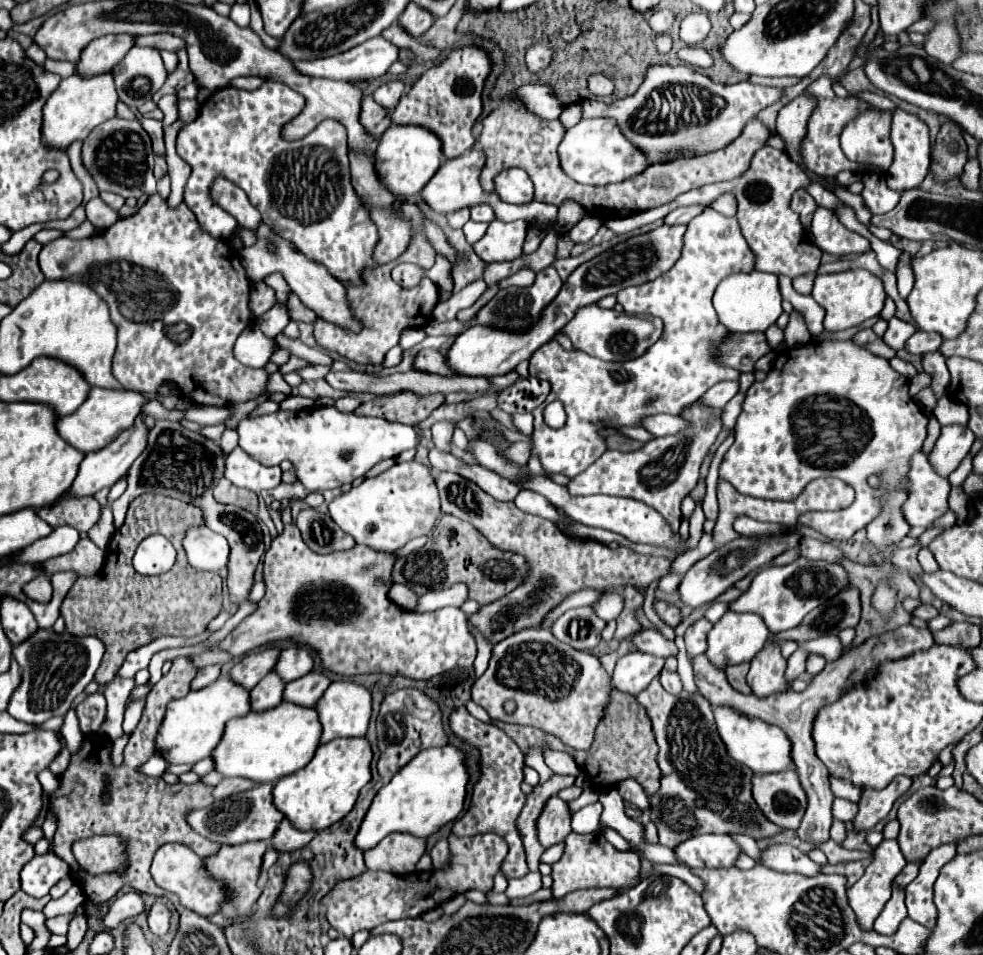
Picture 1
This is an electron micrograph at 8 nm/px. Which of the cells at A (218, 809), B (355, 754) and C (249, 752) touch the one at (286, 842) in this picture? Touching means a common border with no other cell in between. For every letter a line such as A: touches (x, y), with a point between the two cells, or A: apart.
A: touches (276, 829)
B: touches (296, 827)
C: apart

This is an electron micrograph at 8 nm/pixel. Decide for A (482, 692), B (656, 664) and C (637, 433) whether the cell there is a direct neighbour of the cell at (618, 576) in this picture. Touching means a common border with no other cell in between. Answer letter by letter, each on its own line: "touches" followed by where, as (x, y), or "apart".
A: touches (515, 632)
B: apart
C: apart

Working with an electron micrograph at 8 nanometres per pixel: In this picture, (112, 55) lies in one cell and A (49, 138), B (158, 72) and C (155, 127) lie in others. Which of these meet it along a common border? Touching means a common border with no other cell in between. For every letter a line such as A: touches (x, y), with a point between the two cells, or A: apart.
A: touches (93, 74)
B: touches (123, 58)
C: apart

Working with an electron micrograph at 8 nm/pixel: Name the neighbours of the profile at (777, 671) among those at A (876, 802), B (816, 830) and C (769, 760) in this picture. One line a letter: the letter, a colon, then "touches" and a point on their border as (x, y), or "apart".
A: apart
B: touches (770, 695)
C: apart

